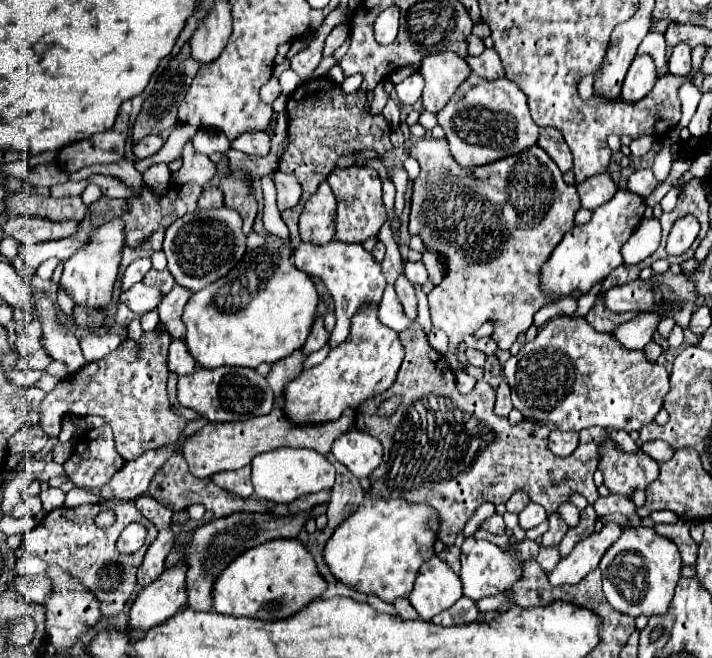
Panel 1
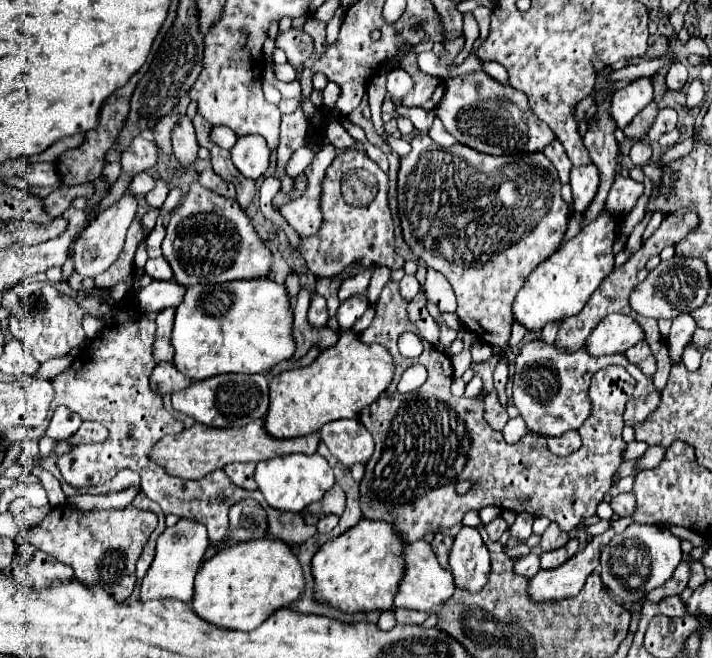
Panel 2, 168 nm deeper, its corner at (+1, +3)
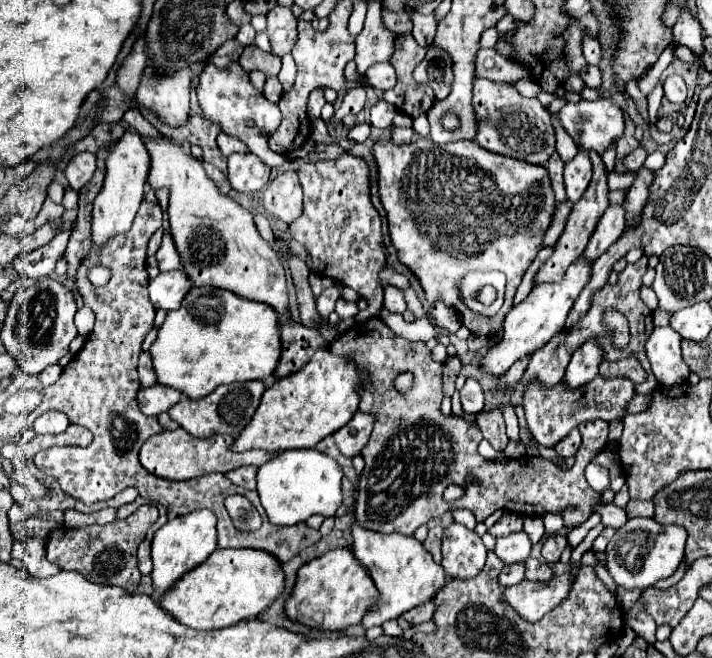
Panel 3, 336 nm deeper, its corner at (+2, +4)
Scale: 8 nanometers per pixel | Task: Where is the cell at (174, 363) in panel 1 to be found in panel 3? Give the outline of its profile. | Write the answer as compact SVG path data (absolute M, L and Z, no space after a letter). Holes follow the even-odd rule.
M158 384L152 388L142 388L138 392L140 410L146 416L158 416L162 412L168 412L180 400L182 394L178 394L178 390L170 390L168 386L158 386Z

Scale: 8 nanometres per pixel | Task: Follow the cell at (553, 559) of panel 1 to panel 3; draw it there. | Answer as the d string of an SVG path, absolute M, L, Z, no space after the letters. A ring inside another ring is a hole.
M518 564L518 566L504 566L502 574L498 576L498 584L508 588L508 586L514 586L518 582L522 582L522 564Z

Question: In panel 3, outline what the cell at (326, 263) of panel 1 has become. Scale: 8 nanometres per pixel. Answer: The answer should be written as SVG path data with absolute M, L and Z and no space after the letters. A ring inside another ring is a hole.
M338 300L336 302L336 314L340 318L354 318L358 314L358 306L354 302L348 302L348 300Z

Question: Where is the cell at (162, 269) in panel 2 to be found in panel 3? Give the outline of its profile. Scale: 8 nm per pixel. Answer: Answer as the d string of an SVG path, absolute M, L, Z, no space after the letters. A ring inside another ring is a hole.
M164 228L162 246L158 248L156 258L158 258L158 264L160 264L160 270L162 270L162 272L166 272L166 270L174 270L174 268L180 268L180 256L178 256L178 250L176 250L176 246L174 246L174 240L172 240L172 234L170 234L170 228Z

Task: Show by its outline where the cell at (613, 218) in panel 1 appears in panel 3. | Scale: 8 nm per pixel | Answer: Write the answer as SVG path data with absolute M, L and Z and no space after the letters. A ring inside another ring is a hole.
M578 258L578 262L574 262L574 266L570 266L570 270L566 270L560 284L534 286L532 292L528 294L528 298L506 314L506 320L502 324L502 338L482 356L478 366L486 374L502 376L514 362L540 350L556 332L562 330L562 322L566 322L566 314L570 312L570 306L574 304L574 300L578 298L580 290L586 286L586 282L590 280L590 266L592 264L586 262L586 258Z

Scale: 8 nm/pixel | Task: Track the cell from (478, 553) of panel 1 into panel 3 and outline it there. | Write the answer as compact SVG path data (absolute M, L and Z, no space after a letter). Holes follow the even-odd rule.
M456 522L444 528L440 566L448 576L474 578L474 574L482 570L486 554L488 550L474 530Z

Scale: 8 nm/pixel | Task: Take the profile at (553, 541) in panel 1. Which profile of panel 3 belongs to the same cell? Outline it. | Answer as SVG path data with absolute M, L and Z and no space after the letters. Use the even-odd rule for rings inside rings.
M552 534L552 536L548 536L544 540L544 544L542 544L542 556L544 556L544 560L548 564L556 564L560 560L560 554L564 552L566 544L568 542L566 542L564 534Z

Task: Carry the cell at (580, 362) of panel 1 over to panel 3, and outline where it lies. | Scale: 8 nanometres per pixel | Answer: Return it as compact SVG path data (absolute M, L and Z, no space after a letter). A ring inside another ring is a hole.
M596 376L586 386L570 392L564 388L564 384L558 384L550 390L538 390L538 386L530 386L530 394L524 394L524 412L530 426L530 432L534 440L540 446L556 446L572 428L576 428L580 422L602 418L606 422L622 418L626 412L626 404L630 402L630 396L634 396L634 384L626 378L602 378Z

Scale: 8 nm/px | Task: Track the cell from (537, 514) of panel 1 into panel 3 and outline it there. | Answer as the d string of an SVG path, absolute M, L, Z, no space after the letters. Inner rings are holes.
M514 532L504 538L496 538L494 554L504 562L504 564L518 564L524 562L530 556L530 538L524 532Z

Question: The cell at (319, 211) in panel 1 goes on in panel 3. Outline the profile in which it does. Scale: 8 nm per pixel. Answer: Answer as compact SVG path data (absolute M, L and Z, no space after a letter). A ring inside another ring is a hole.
M284 172L276 176L264 190L266 212L274 218L290 224L302 214L302 186L296 172Z

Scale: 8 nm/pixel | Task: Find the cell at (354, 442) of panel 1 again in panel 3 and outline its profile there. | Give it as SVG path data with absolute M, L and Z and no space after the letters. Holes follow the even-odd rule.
M356 412L354 418L350 420L350 424L346 424L344 428L340 428L334 434L334 440L336 440L336 446L340 448L340 452L348 458L358 456L362 446L366 446L368 438L370 438L372 426L374 426L374 416L370 412L368 414Z

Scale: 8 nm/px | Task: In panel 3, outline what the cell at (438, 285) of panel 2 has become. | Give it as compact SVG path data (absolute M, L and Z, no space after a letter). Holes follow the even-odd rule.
M434 302L432 308L430 308L430 312L432 312L434 320L436 320L436 326L448 330L450 334L454 334L460 328L460 320L458 320L456 312L452 308L444 306L442 302Z

